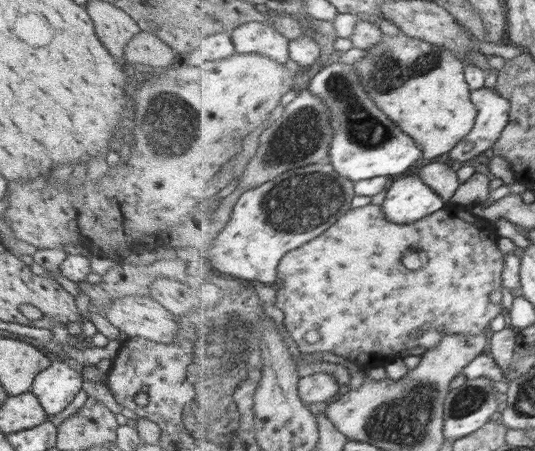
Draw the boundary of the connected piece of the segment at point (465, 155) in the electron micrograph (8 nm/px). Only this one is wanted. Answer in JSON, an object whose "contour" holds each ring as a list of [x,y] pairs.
{"contour":[[[495,87],[472,90],[472,100],[479,109],[476,124],[469,136],[449,153],[450,160],[468,162],[483,153],[490,155],[509,123],[512,102]]]}

